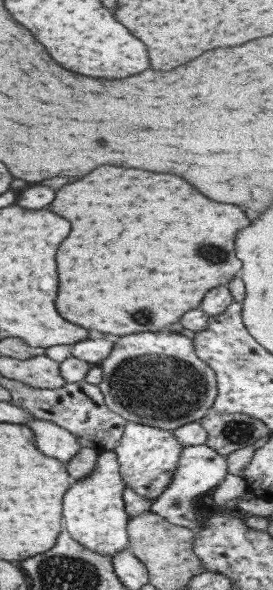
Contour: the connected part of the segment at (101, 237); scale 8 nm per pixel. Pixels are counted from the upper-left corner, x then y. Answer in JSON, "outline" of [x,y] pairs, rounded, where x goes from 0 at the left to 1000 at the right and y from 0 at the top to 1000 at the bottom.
{"outline":[[[363,281],[341,292],[326,292],[319,298],[304,298],[297,305],[216,319],[201,325],[201,339],[187,342],[179,353],[187,353],[187,359],[216,363],[223,369],[238,369],[260,380],[253,400],[238,403],[238,410],[223,410],[223,417],[209,420],[209,431],[201,431],[209,464],[216,464],[216,492],[209,492],[209,505],[201,505],[201,522],[231,542],[282,549],[297,556],[319,556],[319,559],[363,559],[377,566],[421,566],[421,569],[495,566],[495,563],[531,563],[531,559],[568,563],[612,549],[645,547],[648,542],[659,542],[656,536],[689,525],[725,522],[744,498],[766,488],[832,481],[883,454],[883,444],[853,434],[853,403],[875,386],[912,383],[912,373],[897,369],[897,363],[868,349],[773,342],[766,336],[736,332],[714,319],[700,319],[678,305],[626,298],[626,295],[560,295],[560,292],[531,292],[531,288]]]}

